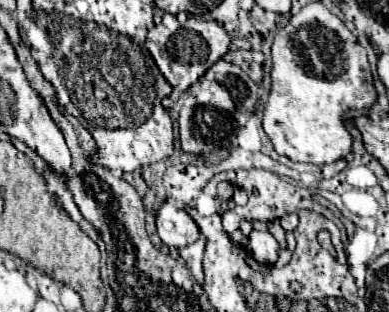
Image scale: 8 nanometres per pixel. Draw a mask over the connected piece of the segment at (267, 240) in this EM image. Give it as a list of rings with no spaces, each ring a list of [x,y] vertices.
[[[252,230],[250,236],[248,236],[248,254],[260,262],[260,264],[274,264],[278,260],[278,252],[280,252],[280,246],[276,242],[276,238],[270,234],[270,232],[258,232],[258,230]]]

